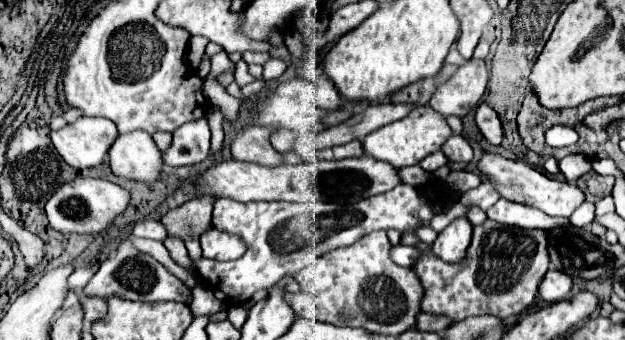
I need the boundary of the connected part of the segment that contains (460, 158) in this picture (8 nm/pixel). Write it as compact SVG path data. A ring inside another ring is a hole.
M452 134L440 148L450 162L472 162L472 148L466 138L460 134Z

